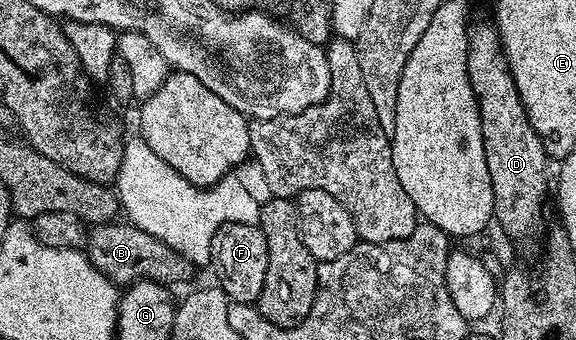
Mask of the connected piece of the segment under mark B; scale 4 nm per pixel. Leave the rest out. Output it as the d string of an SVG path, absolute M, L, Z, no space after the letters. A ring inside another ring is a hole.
M105 224L89 229L86 234L86 253L88 259L117 287L127 288L133 282L141 280L145 282L158 282L161 284L173 284L172 282L184 282L188 278L190 264L174 248L162 244L158 236L150 236L150 232L142 232L142 228L131 224L116 226L117 224Z

